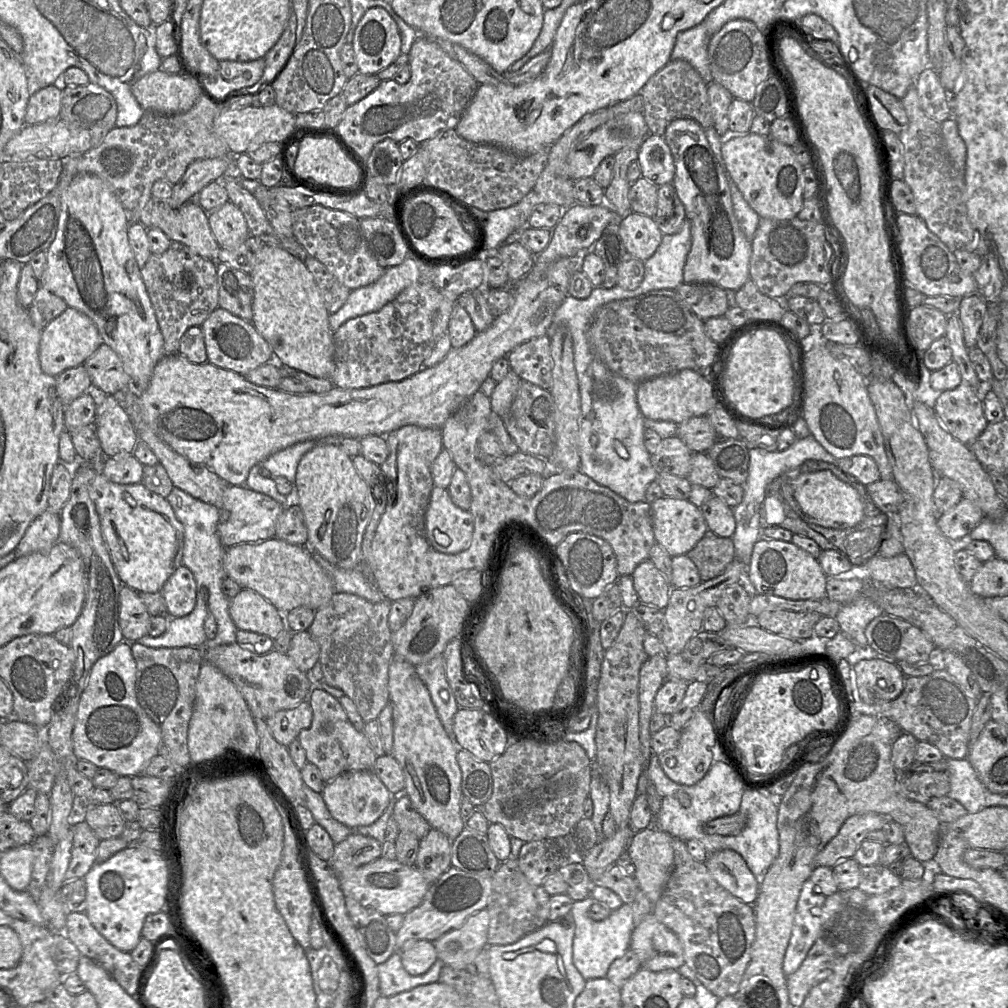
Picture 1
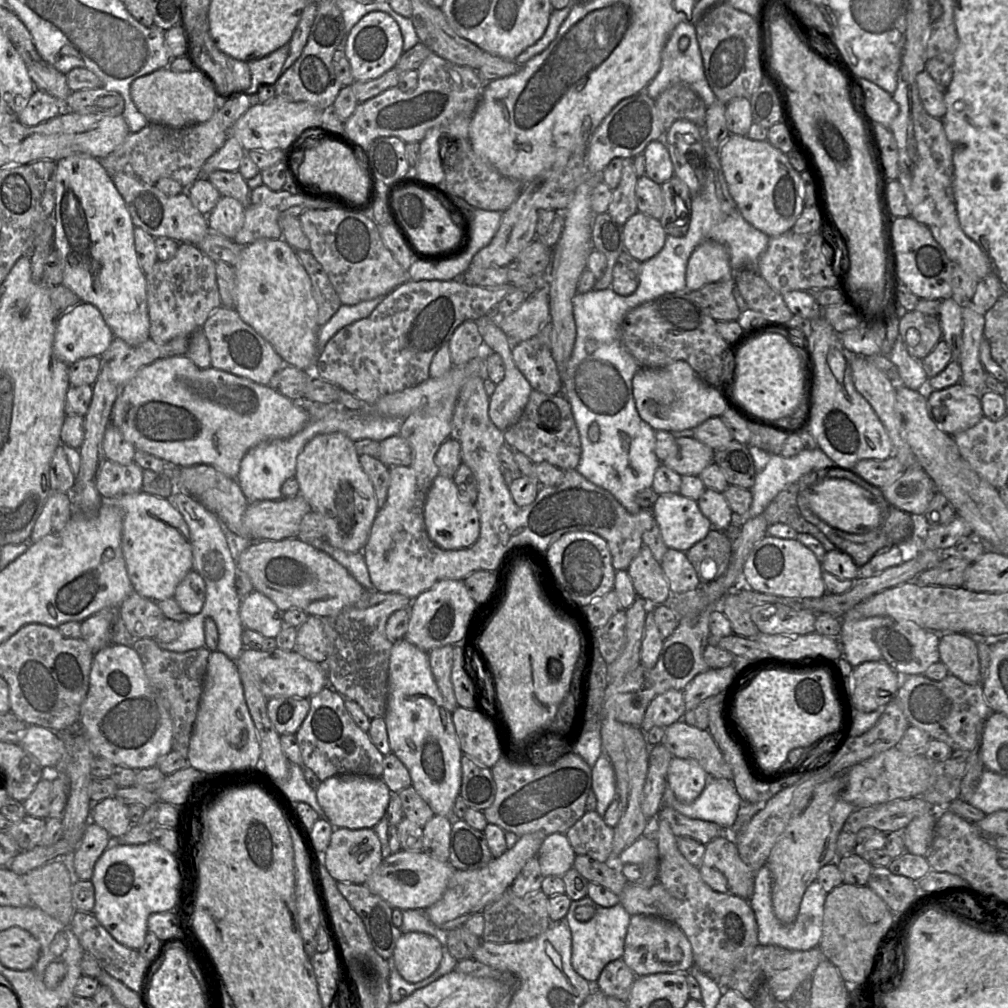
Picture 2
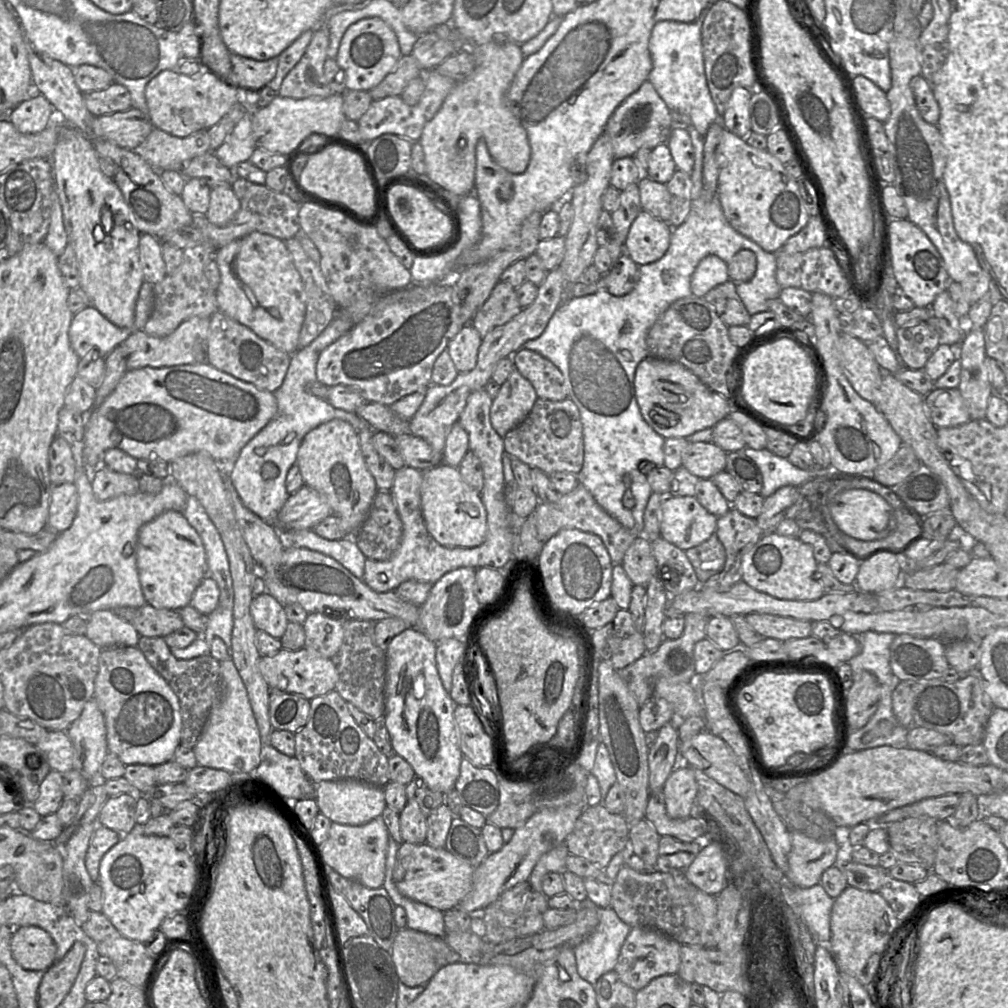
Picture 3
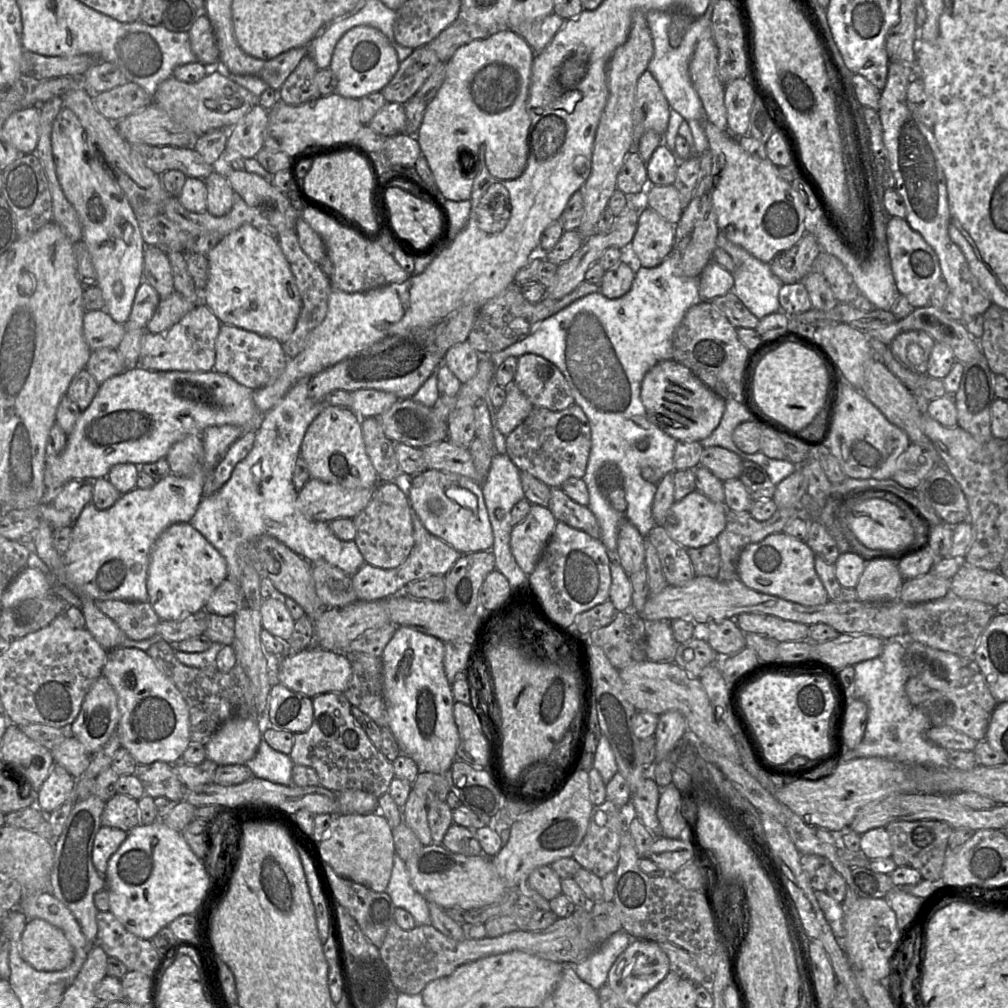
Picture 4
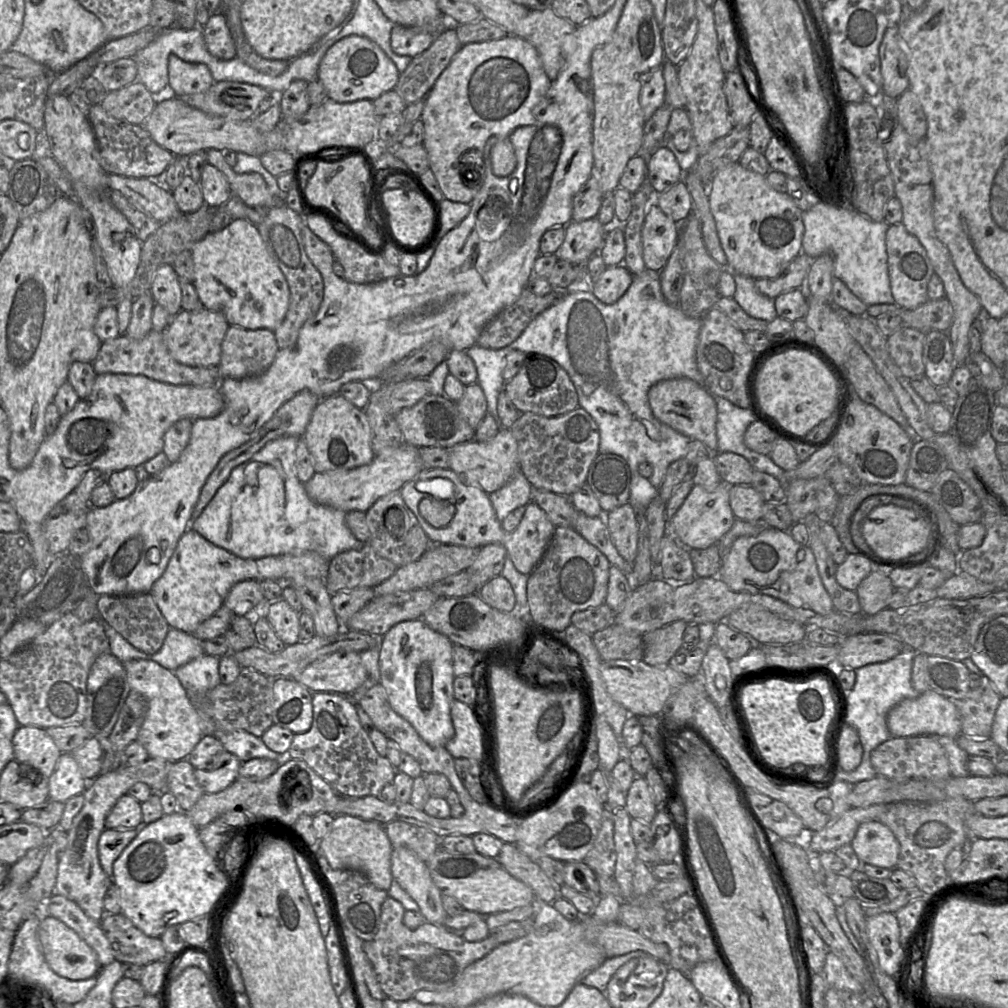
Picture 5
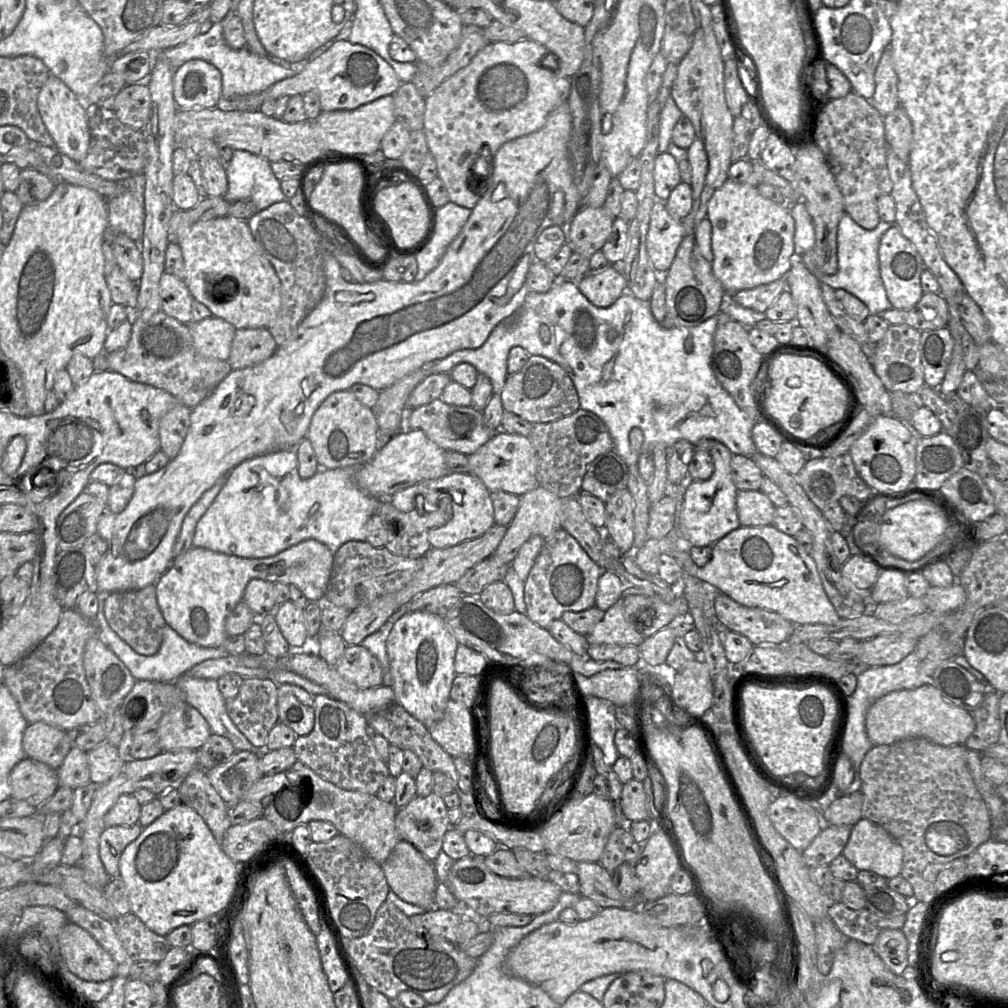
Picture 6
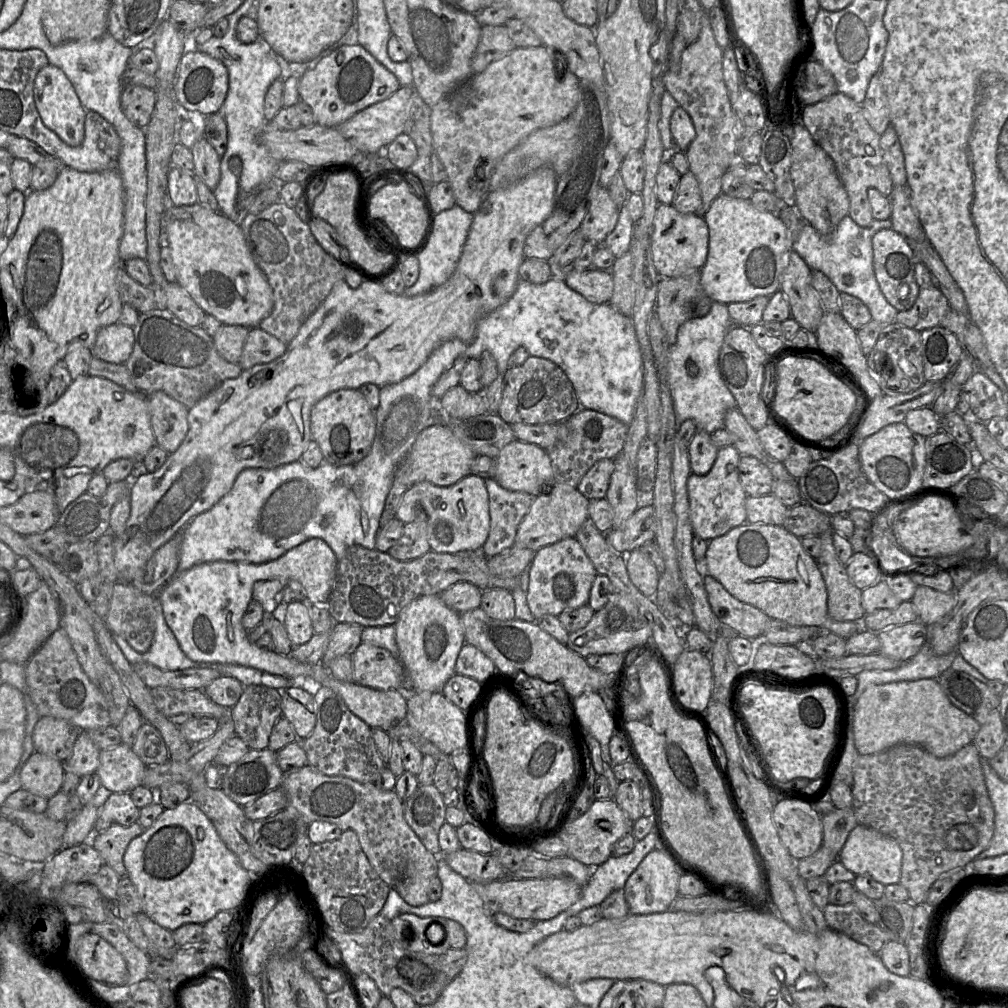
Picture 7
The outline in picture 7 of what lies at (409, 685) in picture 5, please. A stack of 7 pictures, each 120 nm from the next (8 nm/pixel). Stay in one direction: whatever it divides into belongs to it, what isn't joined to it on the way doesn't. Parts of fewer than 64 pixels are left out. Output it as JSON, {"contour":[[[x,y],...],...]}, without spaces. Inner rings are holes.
{"contour":[[[424,595],[414,599],[402,611],[395,626],[395,639],[401,661],[412,682],[412,693],[441,692],[447,680],[454,675],[458,654],[465,643],[461,614],[448,607],[439,595]]]}

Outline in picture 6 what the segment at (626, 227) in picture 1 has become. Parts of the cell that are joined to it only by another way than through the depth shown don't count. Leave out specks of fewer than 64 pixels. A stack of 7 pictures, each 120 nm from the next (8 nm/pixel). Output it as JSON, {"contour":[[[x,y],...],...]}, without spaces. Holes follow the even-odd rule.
{"contour":[[[656,202],[650,215],[646,247],[650,263],[659,275],[665,275],[676,256],[685,230],[663,203]]]}

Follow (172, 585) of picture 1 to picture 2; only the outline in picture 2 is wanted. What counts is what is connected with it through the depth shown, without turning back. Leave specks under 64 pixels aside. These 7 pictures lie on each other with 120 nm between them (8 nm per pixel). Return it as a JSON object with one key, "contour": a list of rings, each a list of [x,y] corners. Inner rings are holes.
{"contour":[[[190,570],[176,587],[173,598],[189,615],[200,613],[205,602],[206,585],[199,573]]]}

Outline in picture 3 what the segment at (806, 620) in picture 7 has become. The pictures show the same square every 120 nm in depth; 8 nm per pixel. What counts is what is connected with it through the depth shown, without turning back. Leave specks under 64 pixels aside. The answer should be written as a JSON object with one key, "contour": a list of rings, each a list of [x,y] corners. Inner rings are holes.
{"contour":[[[775,531],[764,536],[743,556],[742,580],[750,587],[785,600],[817,600],[826,594],[810,545],[799,538],[786,537]]]}

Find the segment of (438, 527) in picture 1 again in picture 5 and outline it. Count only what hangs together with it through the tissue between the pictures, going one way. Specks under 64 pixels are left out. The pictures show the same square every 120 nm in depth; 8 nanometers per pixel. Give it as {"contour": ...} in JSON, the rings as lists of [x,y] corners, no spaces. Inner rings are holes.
{"contour":[[[446,468],[423,469],[400,489],[407,507],[413,512],[431,543],[443,543],[466,547],[483,547],[491,543],[503,543],[505,531],[501,527],[489,494],[476,486],[465,484],[457,473]],[[423,498],[449,501],[455,506],[455,515],[448,525],[435,528],[430,525],[418,510]]]}

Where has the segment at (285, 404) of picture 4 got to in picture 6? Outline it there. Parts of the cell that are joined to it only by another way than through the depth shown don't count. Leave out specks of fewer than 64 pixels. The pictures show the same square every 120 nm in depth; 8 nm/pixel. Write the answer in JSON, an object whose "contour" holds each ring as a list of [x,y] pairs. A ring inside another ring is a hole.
{"contour":[[[295,448],[280,449],[247,459],[229,472],[218,495],[197,522],[192,546],[243,558],[264,558],[307,539],[322,542],[332,553],[347,541],[365,541],[365,524],[377,513],[384,498],[369,495],[357,485],[355,473],[359,467],[320,468],[312,477],[301,478]]]}

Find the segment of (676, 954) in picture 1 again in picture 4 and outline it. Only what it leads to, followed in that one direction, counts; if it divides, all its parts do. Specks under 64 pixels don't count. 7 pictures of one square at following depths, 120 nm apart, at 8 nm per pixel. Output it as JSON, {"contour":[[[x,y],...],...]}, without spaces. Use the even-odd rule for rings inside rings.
{"contour":[[[632,939],[610,967],[606,982],[623,999],[632,1004],[638,1004],[640,999],[660,983],[669,971],[669,958],[658,942]]]}

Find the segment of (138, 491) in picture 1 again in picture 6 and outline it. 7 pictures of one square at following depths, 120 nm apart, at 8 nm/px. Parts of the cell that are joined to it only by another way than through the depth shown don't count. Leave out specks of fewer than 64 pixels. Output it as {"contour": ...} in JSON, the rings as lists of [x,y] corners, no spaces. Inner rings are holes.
{"contour":[[[315,539],[304,540],[264,558],[243,558],[192,546],[174,558],[156,581],[157,603],[166,623],[185,640],[201,647],[222,647],[227,637],[225,620],[242,601],[251,579],[294,584],[309,601],[322,603],[331,576],[333,557],[334,553]]]}

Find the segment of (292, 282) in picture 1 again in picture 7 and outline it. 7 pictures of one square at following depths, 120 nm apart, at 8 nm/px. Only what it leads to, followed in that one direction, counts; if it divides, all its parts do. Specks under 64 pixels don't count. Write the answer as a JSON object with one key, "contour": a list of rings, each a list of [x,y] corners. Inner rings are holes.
{"contour":[[[199,202],[188,206],[168,205],[163,216],[163,245],[168,245],[171,250],[176,283],[206,314],[212,315],[223,325],[241,325],[250,329],[257,327],[271,313],[274,305],[272,288],[253,260],[239,223]]]}

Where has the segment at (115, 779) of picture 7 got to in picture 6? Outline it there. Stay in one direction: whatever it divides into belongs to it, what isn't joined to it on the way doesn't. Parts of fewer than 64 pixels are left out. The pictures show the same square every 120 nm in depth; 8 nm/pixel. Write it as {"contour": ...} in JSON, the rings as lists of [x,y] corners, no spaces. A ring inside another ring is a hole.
{"contour":[[[101,743],[87,752],[90,782],[101,785],[110,780],[123,766],[118,748],[109,743]]]}

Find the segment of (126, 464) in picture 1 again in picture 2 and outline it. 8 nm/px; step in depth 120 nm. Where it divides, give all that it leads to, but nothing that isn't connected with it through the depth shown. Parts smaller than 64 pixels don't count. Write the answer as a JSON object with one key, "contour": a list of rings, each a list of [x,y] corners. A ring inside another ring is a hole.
{"contour":[[[105,459],[96,480],[96,488],[104,499],[114,499],[123,494],[142,490],[143,469],[131,462],[121,465]]]}

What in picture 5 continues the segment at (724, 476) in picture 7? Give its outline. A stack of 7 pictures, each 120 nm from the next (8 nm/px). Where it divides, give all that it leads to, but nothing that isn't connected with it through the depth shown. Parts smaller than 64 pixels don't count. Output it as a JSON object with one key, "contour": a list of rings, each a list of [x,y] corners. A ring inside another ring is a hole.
{"contour":[[[689,378],[661,380],[649,389],[648,400],[653,415],[659,421],[690,439],[701,441],[712,453],[720,453],[716,435],[717,406],[704,385]],[[720,482],[716,488],[704,488],[700,485],[693,485],[690,493],[684,500],[681,507],[671,518],[671,520],[669,520],[668,534],[671,534],[673,537],[675,537],[675,539],[685,548],[706,549],[712,545],[716,545],[730,530],[735,521],[735,516],[730,506],[730,486],[733,485],[727,485],[724,482]]]}

